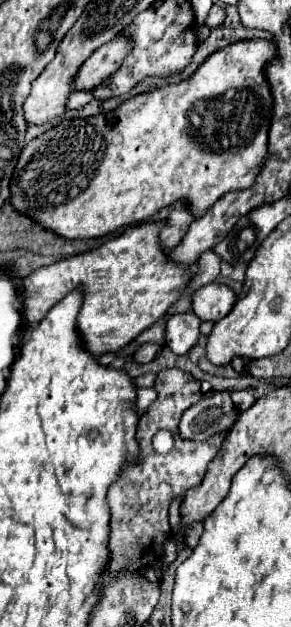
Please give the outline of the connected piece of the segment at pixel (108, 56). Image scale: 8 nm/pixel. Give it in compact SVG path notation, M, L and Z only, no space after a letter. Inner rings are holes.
M116 40L100 46L78 68L72 90L80 92L80 90L92 90L94 86L98 86L104 78L108 78L108 74L112 74L112 70L116 70L116 66L120 66L120 54L124 54L124 46L120 46L120 42Z

